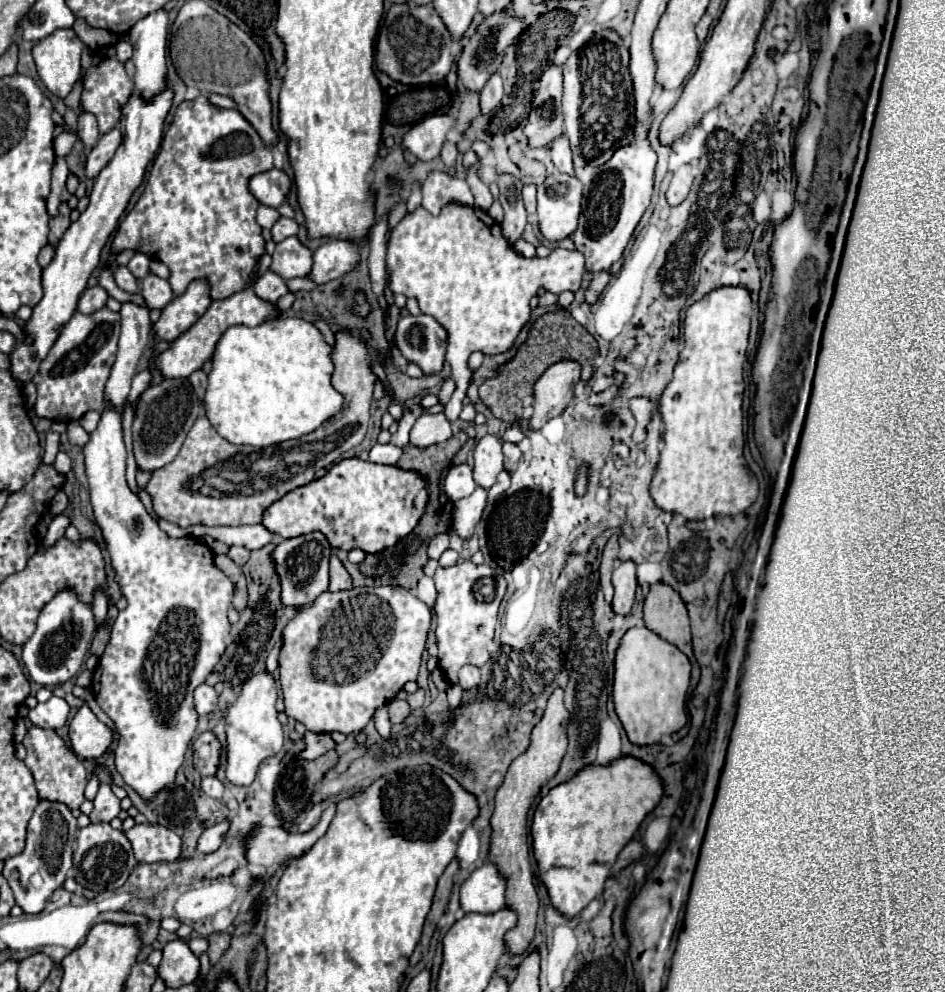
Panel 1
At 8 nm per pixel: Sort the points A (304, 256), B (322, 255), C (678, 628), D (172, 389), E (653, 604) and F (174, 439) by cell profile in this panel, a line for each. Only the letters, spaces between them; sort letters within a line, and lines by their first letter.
A
B
C E
D F

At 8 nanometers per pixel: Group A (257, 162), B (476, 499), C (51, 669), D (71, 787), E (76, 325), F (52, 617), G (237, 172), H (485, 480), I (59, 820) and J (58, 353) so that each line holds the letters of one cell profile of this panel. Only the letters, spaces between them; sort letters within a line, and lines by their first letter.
A G
B
C F
D
E J
H
I

